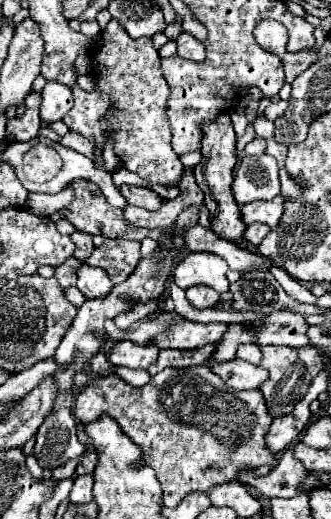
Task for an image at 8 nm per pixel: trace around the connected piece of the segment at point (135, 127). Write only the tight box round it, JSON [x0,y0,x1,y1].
[62,19,184,185]

